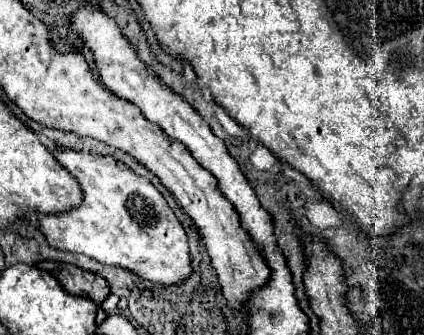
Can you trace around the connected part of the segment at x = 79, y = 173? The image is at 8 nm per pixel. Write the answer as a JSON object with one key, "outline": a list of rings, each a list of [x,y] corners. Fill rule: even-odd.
{"outline":[[[60,150],[54,156],[80,182],[82,192],[84,192],[84,202],[80,208],[64,212],[60,216],[38,214],[40,232],[46,236],[50,246],[64,250],[64,252],[84,254],[106,266],[118,266],[118,268],[130,270],[142,280],[150,280],[154,284],[164,284],[164,286],[180,284],[192,274],[188,236],[182,224],[178,222],[178,218],[174,216],[172,208],[168,206],[168,202],[164,200],[164,196],[146,178],[134,174],[130,168],[126,168],[122,162],[116,162],[110,156],[96,158],[86,152],[76,152],[76,150]]]}

